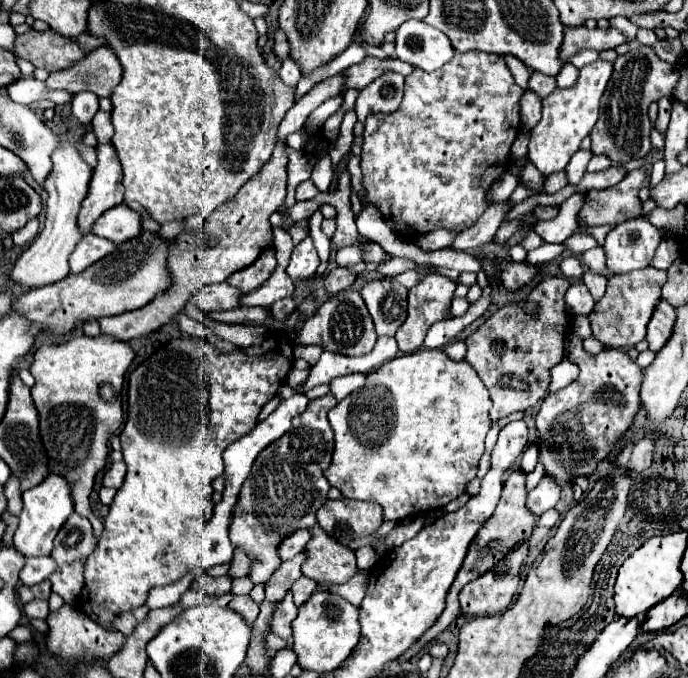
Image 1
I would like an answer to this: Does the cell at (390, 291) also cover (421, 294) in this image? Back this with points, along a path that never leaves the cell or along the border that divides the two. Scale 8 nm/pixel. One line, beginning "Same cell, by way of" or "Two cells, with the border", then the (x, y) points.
Two cells, with the border (395, 337), (397, 330), (403, 325), (403, 322), (405, 322), (405, 320), (407, 319), (409, 289)

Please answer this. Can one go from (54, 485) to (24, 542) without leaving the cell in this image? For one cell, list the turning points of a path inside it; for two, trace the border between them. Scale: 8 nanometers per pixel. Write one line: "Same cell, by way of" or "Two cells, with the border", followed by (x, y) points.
Same cell, by way of (49, 515)

